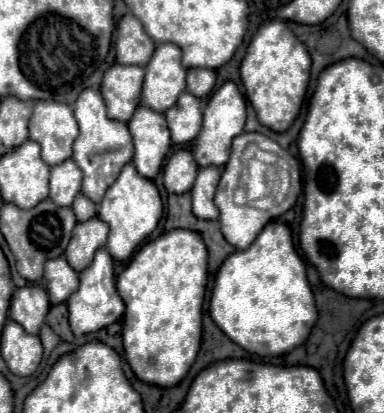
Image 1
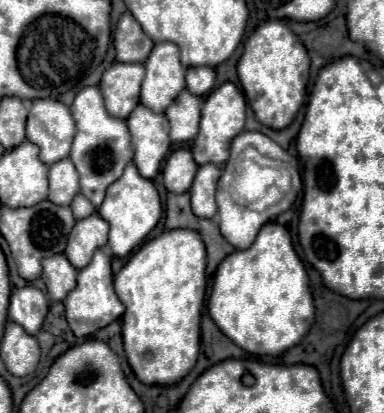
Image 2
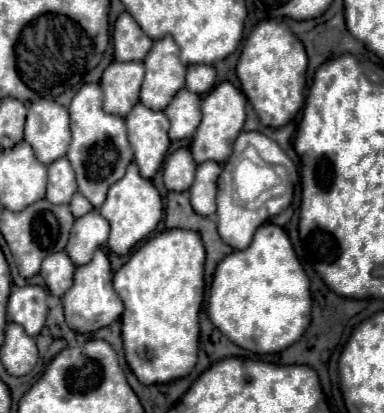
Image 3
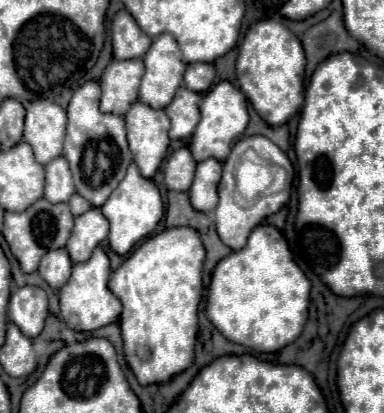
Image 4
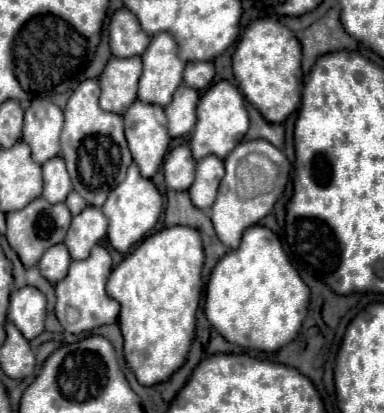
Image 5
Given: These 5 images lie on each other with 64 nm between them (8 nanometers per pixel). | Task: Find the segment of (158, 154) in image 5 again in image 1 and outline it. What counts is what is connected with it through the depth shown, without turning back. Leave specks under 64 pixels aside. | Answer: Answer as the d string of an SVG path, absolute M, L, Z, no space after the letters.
M140 106L128 122L128 128L134 140L132 164L140 176L152 180L160 172L164 156L170 150L170 128L166 118L146 106Z

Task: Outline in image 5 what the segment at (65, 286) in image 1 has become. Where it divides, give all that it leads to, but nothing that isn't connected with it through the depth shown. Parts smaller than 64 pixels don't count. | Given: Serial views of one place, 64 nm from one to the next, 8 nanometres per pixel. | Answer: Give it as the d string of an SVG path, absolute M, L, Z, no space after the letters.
M54 244L52 248L48 248L44 252L44 256L38 262L38 268L40 268L42 276L54 284L56 280L62 280L68 274L70 262L72 262L72 258L68 254L68 248L64 244Z

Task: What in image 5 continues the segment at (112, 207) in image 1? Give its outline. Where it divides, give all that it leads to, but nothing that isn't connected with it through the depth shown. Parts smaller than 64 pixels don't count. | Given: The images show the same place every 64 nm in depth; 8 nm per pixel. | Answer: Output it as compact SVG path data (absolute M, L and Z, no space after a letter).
M130 164L124 182L120 182L110 192L106 204L102 206L102 212L108 218L108 240L112 248L118 252L128 252L136 242L140 242L154 228L162 212L162 196L148 178L140 176L140 170L136 168L136 164Z

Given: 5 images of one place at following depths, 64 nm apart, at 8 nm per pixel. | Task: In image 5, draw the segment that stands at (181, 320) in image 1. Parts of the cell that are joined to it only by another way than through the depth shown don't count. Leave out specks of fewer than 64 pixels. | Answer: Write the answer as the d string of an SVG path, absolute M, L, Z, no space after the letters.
M170 226L144 238L112 270L106 284L106 292L110 298L114 298L120 304L118 324L124 336L124 356L126 356L126 364L132 368L140 384L152 386L164 382L184 364L194 338L196 312L204 290L201 278L203 264L204 250L198 230L190 226Z

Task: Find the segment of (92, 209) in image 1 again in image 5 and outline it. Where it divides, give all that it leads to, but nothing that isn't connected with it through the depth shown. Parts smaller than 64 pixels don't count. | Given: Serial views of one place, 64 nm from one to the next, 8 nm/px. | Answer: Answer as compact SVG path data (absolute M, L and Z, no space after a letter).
M70 192L64 204L66 204L68 210L72 212L72 216L76 216L76 212L82 212L82 210L88 206L88 202L86 202L78 192Z

